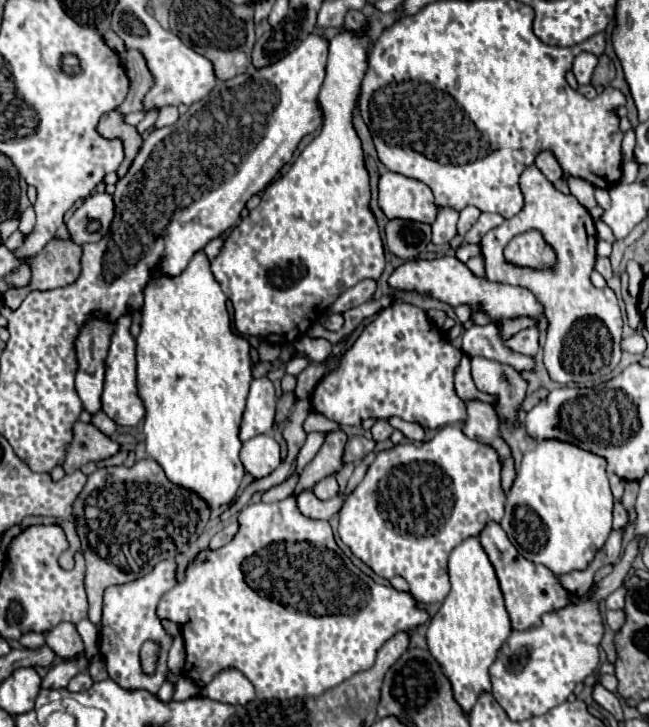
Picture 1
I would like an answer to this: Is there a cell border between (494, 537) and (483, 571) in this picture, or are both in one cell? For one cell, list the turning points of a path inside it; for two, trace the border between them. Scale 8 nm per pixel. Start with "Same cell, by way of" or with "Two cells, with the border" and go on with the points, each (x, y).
Two cells, with the border (478, 536), (483, 549), (485, 549), (485, 553), (487, 553), (495, 568), (512, 629)

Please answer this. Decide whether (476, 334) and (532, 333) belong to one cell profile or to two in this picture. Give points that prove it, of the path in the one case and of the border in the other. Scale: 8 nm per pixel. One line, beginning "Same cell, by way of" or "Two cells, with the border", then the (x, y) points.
Two cells, with the border (502, 339), (503, 343), (505, 344), (505, 347), (507, 347), (507, 349), (510, 349), (512, 352), (520, 353), (524, 356), (532, 356)

